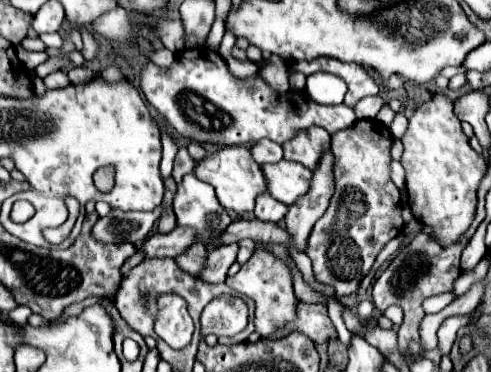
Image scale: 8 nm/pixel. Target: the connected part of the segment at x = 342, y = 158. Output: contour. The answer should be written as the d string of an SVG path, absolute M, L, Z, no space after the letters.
M356 121L352 127L338 131L332 135L332 153L334 153L334 179L336 179L336 191L334 197L330 199L330 207L326 213L316 221L306 253L312 259L314 267L314 277L322 285L330 285L334 289L334 297L346 297L358 291L362 277L366 277L378 257L378 253L384 249L384 245L400 235L404 221L402 221L402 209L398 207L400 203L400 191L390 179L390 145L392 145L392 133L384 125L384 135L382 135L382 123L378 121Z

